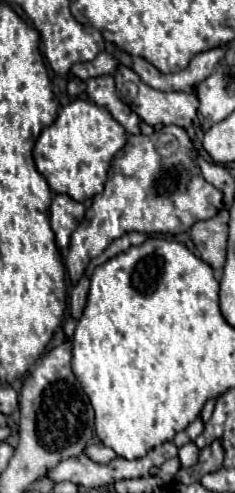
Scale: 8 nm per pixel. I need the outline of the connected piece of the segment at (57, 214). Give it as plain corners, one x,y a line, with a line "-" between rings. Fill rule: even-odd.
56,195
50,207
50,225
52,231
56,233
56,243
58,247
66,249
70,243
70,235
72,231
80,225
80,221
84,219
84,205
74,201
68,195

